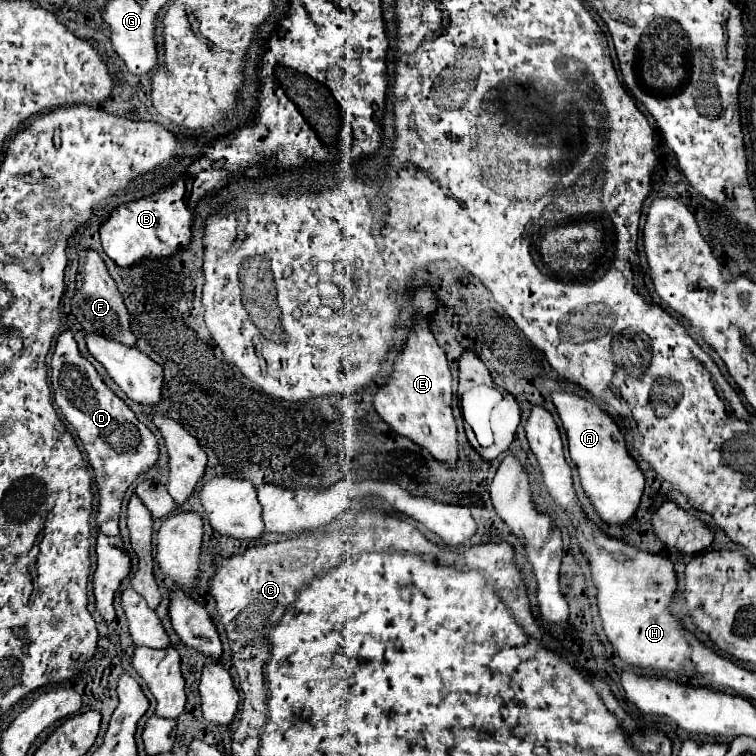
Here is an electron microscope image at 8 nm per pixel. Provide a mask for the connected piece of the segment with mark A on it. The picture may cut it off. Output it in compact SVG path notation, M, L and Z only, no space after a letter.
M551 393L551 401L567 433L569 455L579 469L581 485L603 521L615 525L629 519L641 501L645 475L629 455L623 433L607 411L575 393Z

